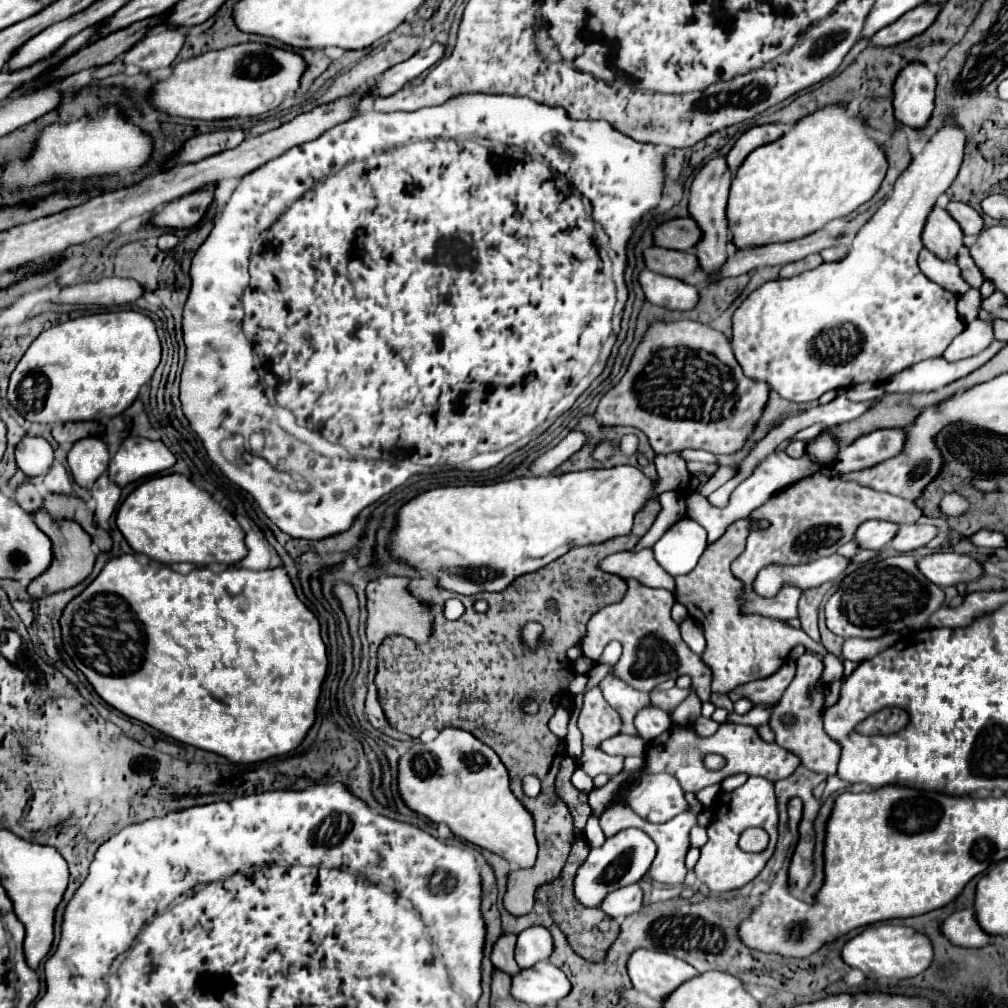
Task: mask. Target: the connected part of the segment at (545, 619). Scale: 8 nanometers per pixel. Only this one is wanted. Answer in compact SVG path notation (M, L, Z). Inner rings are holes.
M650 499L650 503L636 513L630 535L614 537L602 545L574 547L548 567L520 575L506 591L458 597L466 611L456 621L444 617L444 601L454 597L454 593L438 587L432 575L416 577L410 583L410 591L436 607L434 639L418 645L406 637L388 637L378 649L376 687L388 723L410 737L418 737L426 727L460 727L470 731L500 755L510 773L512 793L534 815L540 851L532 869L520 869L508 877L504 907L512 915L528 915L534 911L536 889L560 875L570 847L578 837L570 809L566 809L566 803L554 791L554 779L566 755L566 747L562 739L550 733L546 723L564 701L564 695L570 697L568 685L576 677L566 651L582 641L586 623L596 611L610 603L618 603L626 593L622 577L602 573L596 565L610 553L632 549L650 529L658 511L658 499ZM478 599L488 601L490 609L486 613L474 611L472 603ZM548 599L558 603L556 613L546 611ZM528 621L538 621L544 627L544 645L540 645L536 653L526 653L522 649L520 631ZM528 695L540 701L540 711L536 715L526 715L520 709L520 701ZM528 773L538 775L542 781L538 797L526 797L522 791L522 777Z

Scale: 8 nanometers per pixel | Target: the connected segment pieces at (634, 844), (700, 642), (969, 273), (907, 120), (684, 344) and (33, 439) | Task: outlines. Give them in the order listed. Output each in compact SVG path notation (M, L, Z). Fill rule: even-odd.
M640 829L620 831L618 835L606 839L602 847L590 851L588 859L582 863L582 867L576 873L574 897L584 907L590 907L590 909L600 907L602 897L606 897L610 891L616 891L620 887L640 881L646 875L650 863L654 861L654 855L656 855L656 845L648 835L644 835L644 831Z
M688 617L688 619L680 625L680 631L682 631L682 637L684 637L686 645L688 645L696 655L702 655L702 651L706 649L706 641L704 641L702 627L700 627L694 619Z
M966 247L960 251L960 255L958 255L956 263L960 265L962 277L970 283L970 287L980 289L980 285L984 283L984 275L982 275L982 271L978 271L978 267L976 267L974 259L970 259L970 253L968 253L968 249L966 249Z
M910 63L894 85L894 117L902 125L922 129L934 109L936 77L922 65Z
M696 321L654 323L638 345L634 359L618 385L614 385L598 403L594 417L606 427L630 425L648 437L656 453L670 453L678 449L704 449L710 453L734 453L750 435L768 399L768 385L744 375L734 357L730 339Z
M24 435L16 447L16 463L28 479L44 475L54 465L54 449L36 435Z

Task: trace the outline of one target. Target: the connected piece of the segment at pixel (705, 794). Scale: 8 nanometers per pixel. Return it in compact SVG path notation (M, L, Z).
M710 785L710 787L702 789L702 791L698 791L698 793L696 793L696 797L700 799L700 803L702 803L704 807L710 807L710 805L712 805L712 801L716 799L718 791L720 791L720 785Z

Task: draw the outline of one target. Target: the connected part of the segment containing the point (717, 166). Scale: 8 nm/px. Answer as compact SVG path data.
M716 157L712 161L708 161L702 171L696 175L692 189L690 189L690 203L688 203L688 211L690 217L702 227L702 239L696 247L696 255L700 261L702 271L706 271L706 275L718 275L718 271L722 269L722 263L726 263L728 259L728 219L726 219L726 205L728 205L728 191L730 191L730 181L732 181L732 173L726 167L726 159L724 157Z

